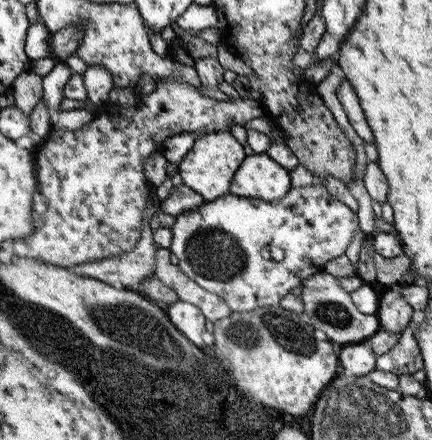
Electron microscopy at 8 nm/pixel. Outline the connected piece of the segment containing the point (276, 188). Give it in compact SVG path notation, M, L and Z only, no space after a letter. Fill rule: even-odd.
M266 154L247 156L233 176L229 192L249 199L283 199L291 189L290 173Z

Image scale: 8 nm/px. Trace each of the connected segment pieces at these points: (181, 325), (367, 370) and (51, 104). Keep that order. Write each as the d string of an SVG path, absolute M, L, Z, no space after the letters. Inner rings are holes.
M181 301L171 302L166 310L170 322L196 346L205 346L202 334L206 331L207 318L194 304Z
M367 342L342 346L339 354L341 371L351 376L368 376L374 372L377 356Z
M56 60L54 68L43 76L43 97L48 105L49 118L54 124L58 118L60 109L58 106L65 96L63 88L70 80L73 71L66 62Z

